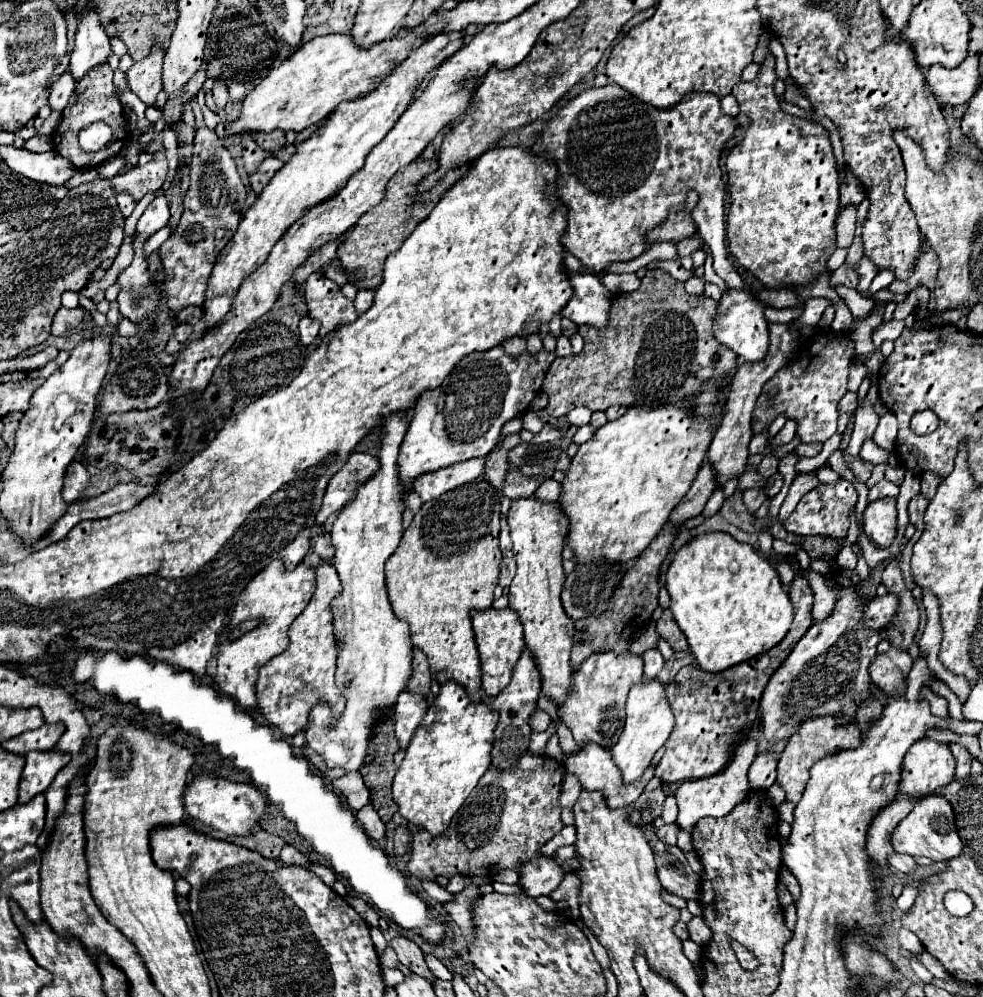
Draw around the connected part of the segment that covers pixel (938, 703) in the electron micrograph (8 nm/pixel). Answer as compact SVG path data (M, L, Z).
M927 689L921 691L921 697L931 703L931 713L933 715L939 715L943 719L947 717L947 701L943 697L939 697L939 695L935 695L933 691L927 691Z

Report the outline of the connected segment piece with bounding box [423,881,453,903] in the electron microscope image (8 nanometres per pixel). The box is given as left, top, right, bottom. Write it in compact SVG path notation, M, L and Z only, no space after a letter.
M423 881L423 891L429 893L433 899L437 899L439 903L445 903L449 899L453 899L453 895L449 891L445 891L437 881Z

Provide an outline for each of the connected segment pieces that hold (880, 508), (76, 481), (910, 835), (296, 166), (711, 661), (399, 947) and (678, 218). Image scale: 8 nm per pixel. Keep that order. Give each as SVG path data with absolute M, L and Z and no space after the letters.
M879 499L865 509L865 535L879 547L889 547L897 535L895 499Z
M73 461L67 471L65 471L65 481L63 481L63 499L67 503L73 503L79 499L79 495L89 487L89 473L83 463Z
M929 795L929 797L923 797L921 801L917 801L915 809L895 827L895 831L891 835L891 845L895 847L897 853L905 853L911 857L925 855L933 861L949 861L949 859L957 857L963 849L963 843L955 829L953 809L939 795Z
M441 33L429 37L419 49L411 53L411 57L407 57L389 77L381 81L377 91L355 101L339 103L337 109L327 117L327 121L319 125L309 139L297 145L291 159L267 183L253 207L247 209L237 233L217 257L203 305L205 321L209 327L213 327L213 323L217 323L229 311L241 281L265 263L271 247L283 237L283 233L311 207L337 195L345 187L349 177L363 167L369 151L383 141L387 131L393 129L397 119L409 107L413 93L417 91L425 75L431 69L439 67L455 51L459 51L463 47L463 37L463 33Z
M703 533L681 547L667 571L667 591L671 595L669 609L685 633L697 665L709 673L725 671L727 667L773 649L787 635L793 621L793 603L787 597L775 567L751 545L739 543L727 533Z
M395 937L395 939L391 941L391 947L395 949L395 953L397 953L399 961L401 961L407 969L411 969L413 973L417 973L417 975L425 977L427 981L435 981L435 977L431 975L431 971L429 971L429 969L427 969L427 965L425 965L423 951L421 951L421 949L419 949L411 939Z
M689 191L687 207L681 213L671 213L665 223L661 223L659 227L655 227L649 233L649 239L653 239L653 243L661 243L661 241L677 243L681 239L691 237L695 233L695 223L691 219L691 209L695 205L697 205L697 193L695 191Z

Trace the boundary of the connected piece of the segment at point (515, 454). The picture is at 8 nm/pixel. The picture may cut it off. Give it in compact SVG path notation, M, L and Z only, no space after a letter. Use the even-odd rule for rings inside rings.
M545 425L531 443L521 443L509 451L509 463L517 465L523 475L539 477L553 475L555 463L561 453L561 431Z

